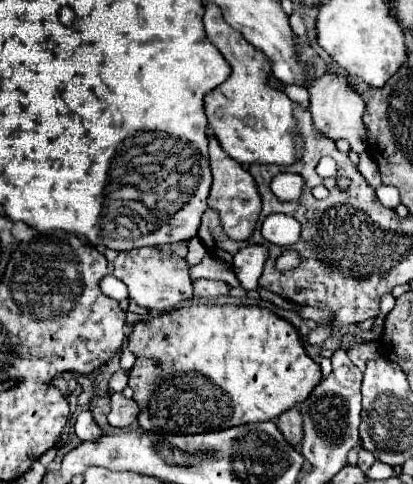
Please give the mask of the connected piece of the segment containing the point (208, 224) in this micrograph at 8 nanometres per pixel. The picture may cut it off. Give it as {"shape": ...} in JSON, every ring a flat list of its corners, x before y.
{"shape":[[207,209,203,219,201,219,201,227,199,227,199,239,205,243,207,251,213,255,219,253,219,257,223,257,223,253,227,253,227,263,229,263,229,257,239,251,243,245,247,243,237,243,237,241,231,241,229,237,225,237,223,229,221,229,221,223,219,223,219,217,213,209]]}

